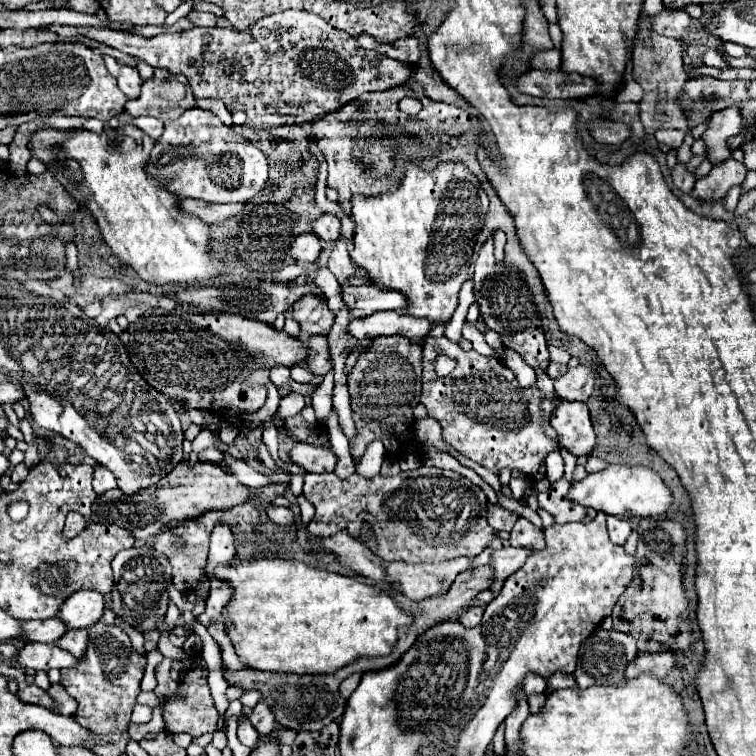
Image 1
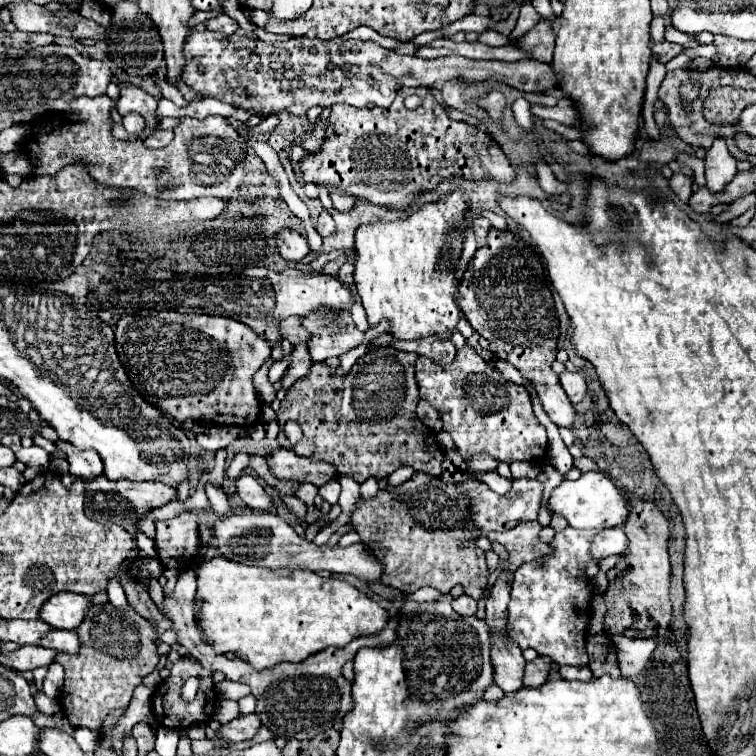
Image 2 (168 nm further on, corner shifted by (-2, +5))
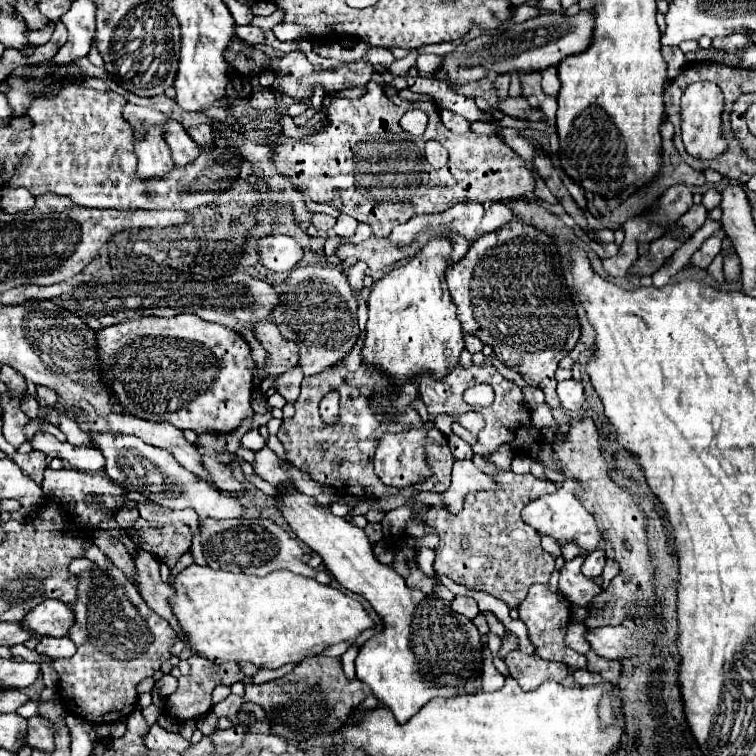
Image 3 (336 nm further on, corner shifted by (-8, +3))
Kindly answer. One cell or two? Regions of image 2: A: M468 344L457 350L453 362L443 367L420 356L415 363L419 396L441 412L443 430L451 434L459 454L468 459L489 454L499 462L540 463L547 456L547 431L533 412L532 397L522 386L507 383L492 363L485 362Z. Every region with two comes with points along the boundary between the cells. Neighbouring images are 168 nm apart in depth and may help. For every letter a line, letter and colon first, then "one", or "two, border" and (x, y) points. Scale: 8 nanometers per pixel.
A: one

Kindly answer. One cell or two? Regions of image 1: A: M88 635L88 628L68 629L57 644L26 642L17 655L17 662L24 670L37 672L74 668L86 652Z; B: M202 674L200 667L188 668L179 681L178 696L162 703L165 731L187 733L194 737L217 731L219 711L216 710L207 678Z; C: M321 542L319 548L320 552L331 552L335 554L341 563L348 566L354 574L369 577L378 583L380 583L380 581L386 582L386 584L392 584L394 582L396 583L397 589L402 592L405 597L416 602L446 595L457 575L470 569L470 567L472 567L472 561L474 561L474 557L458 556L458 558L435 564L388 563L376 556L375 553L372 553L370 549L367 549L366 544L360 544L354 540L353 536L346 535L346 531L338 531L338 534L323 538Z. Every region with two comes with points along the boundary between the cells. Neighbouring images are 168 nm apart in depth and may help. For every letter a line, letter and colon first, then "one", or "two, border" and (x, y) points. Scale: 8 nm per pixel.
A: two, border (56, 646), (69, 651), (79, 659)
B: one
C: one

